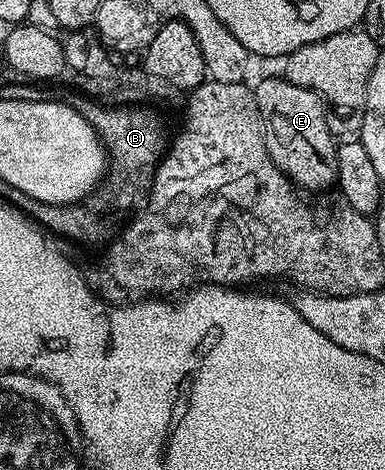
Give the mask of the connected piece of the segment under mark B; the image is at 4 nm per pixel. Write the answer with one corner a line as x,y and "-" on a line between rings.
78,94
66,96
65,102
77,109
77,113
81,113
81,117
85,117
85,121
93,125
93,129
103,140
109,156
105,186
88,195
82,203
73,203
65,207
42,203
28,195
19,195
18,210
52,236
64,235
75,243
88,243
91,247
102,248
110,244
128,220
146,203
155,169
169,146
169,131
167,135
167,127
163,124
162,117
155,112
154,106
108,105
86,94

